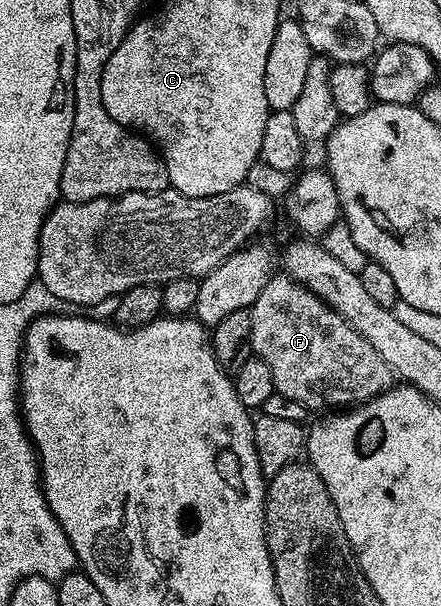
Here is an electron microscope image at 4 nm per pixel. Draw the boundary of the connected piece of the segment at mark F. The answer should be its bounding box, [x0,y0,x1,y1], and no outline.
[251,273,393,412]

